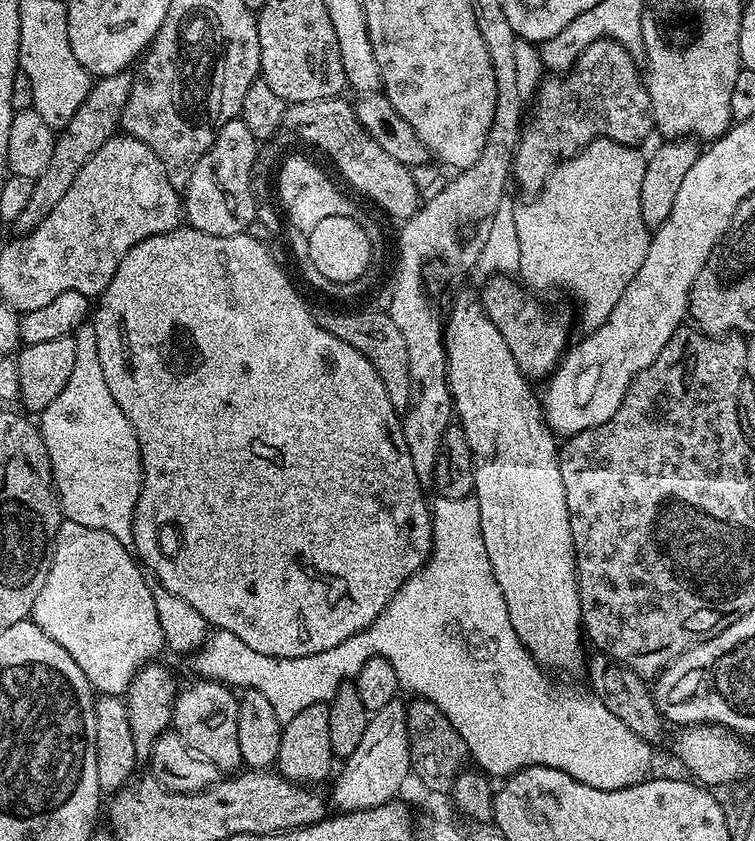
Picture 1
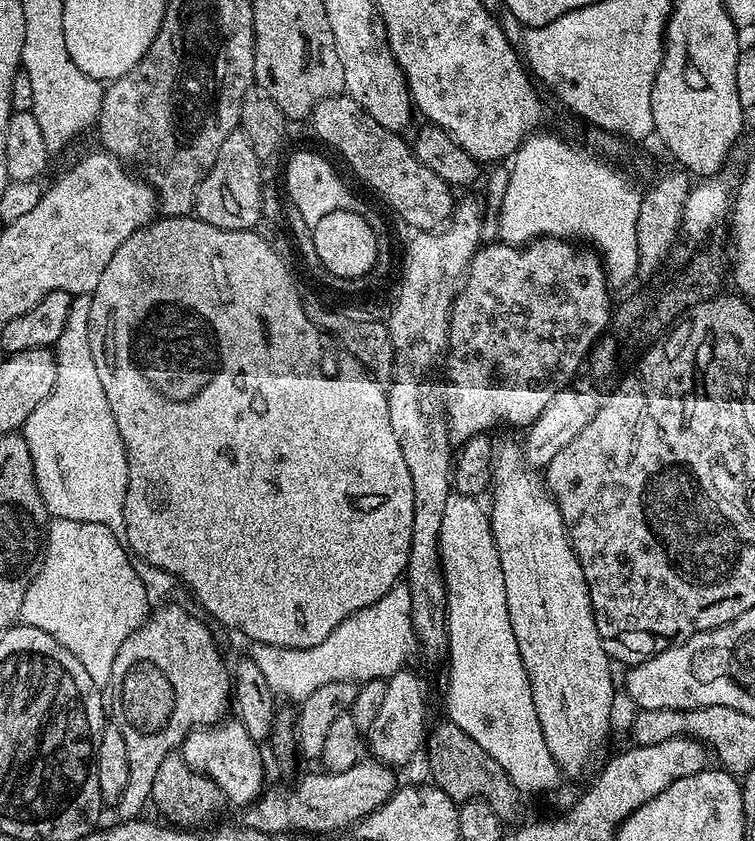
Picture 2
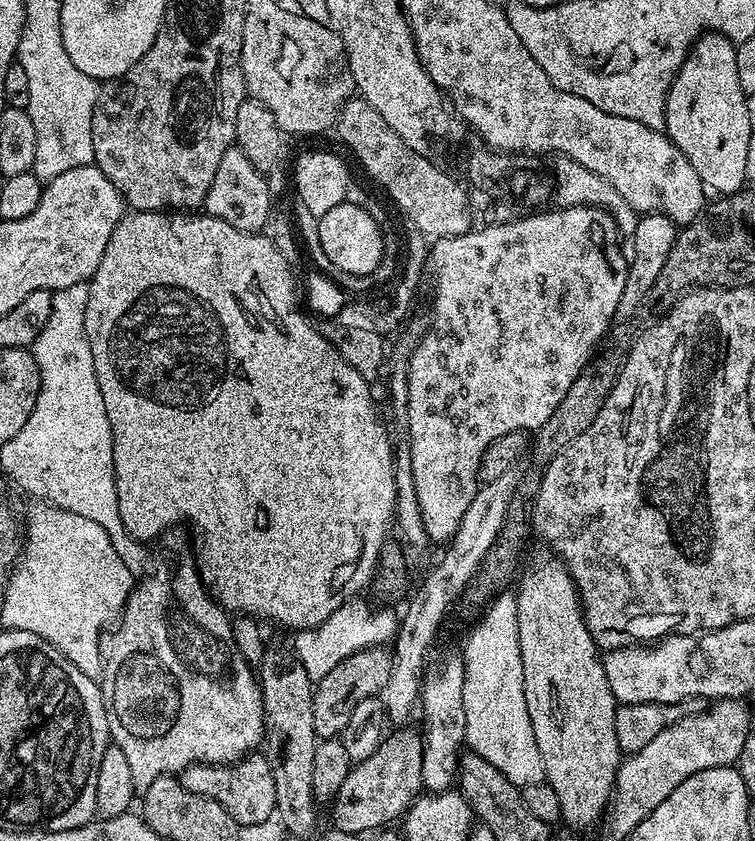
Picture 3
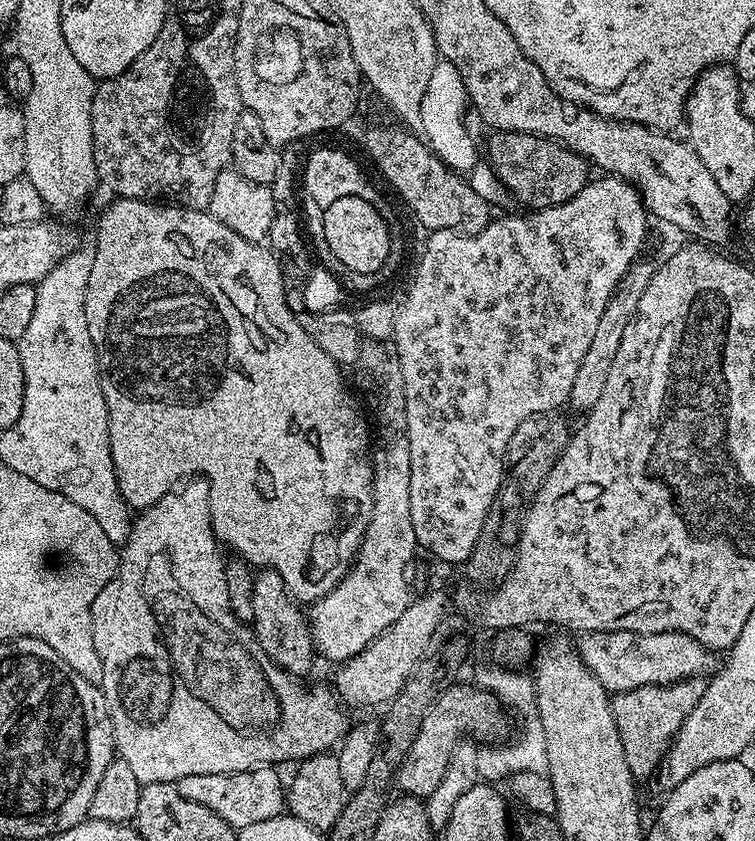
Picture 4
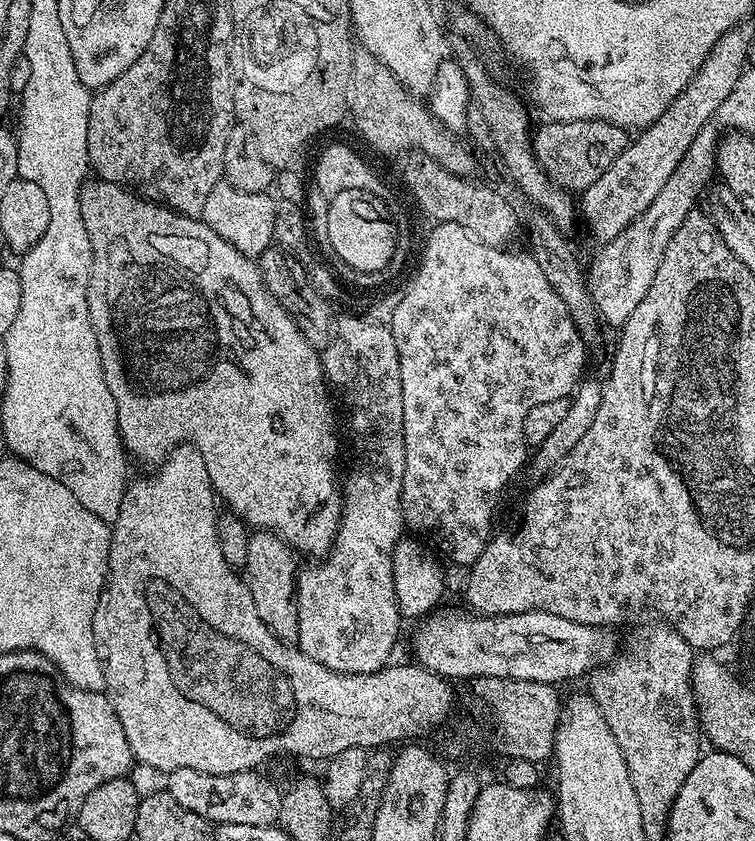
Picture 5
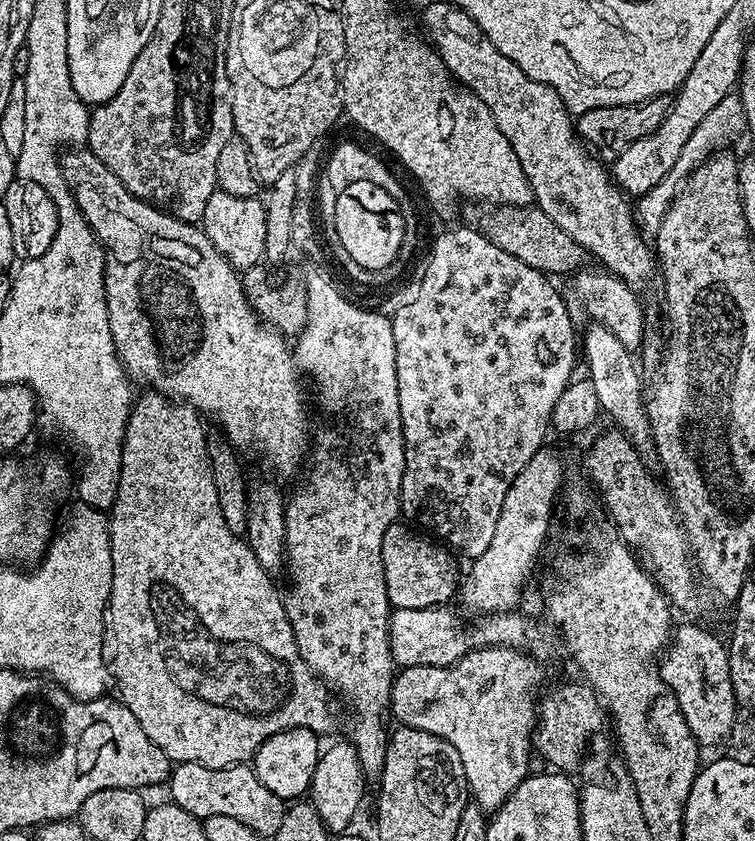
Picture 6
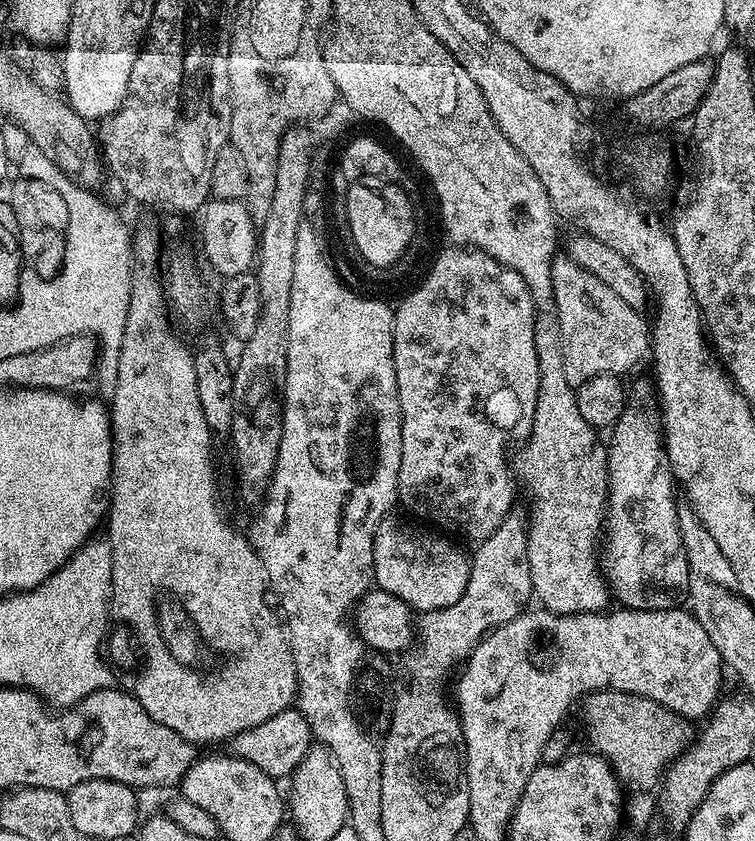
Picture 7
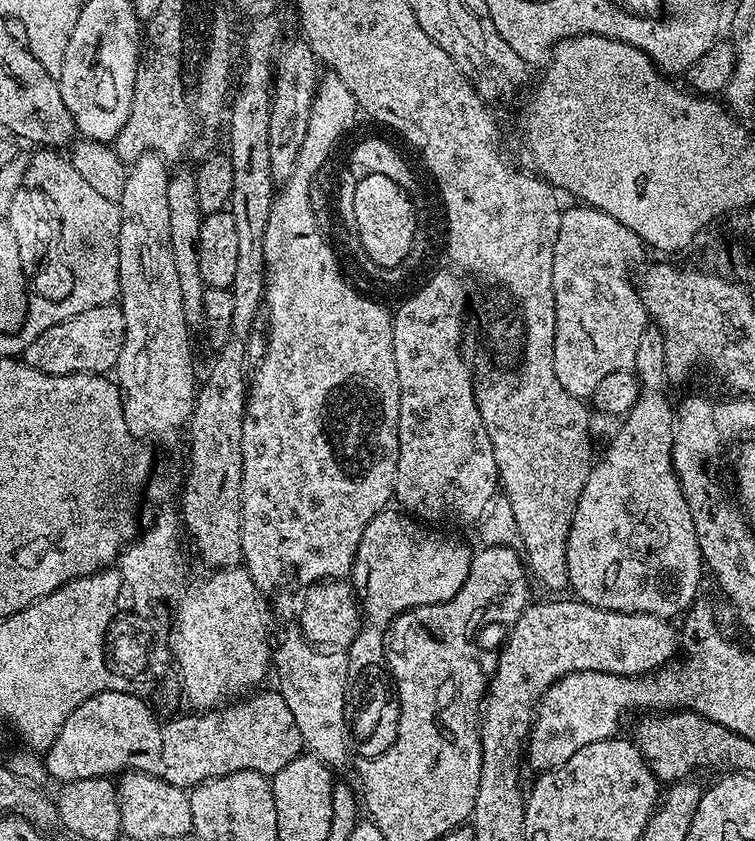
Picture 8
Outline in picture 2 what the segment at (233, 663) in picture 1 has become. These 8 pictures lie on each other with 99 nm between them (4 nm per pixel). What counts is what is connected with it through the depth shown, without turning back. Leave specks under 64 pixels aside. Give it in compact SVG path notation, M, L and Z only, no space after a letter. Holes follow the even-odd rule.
M449 494L442 513L440 566L448 592L447 719L457 724L514 782L521 793L540 792L556 784L558 769L534 714L532 691L506 610L500 559L492 541L489 513L474 496ZM397 582L378 602L350 614L330 635L309 648L279 648L253 643L250 659L270 682L270 690L277 697L289 696L293 702L305 700L318 686L326 682L363 682L393 676L401 671L417 643L412 631L412 603L407 583Z

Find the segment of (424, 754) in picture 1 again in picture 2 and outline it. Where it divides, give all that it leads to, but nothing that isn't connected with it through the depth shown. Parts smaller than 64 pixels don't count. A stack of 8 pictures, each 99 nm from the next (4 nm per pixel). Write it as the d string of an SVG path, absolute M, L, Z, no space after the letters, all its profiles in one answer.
M447 718L441 720L441 724L431 725L426 736L431 783L457 802L485 800L500 820L511 822L520 812L520 789L514 786L514 782L510 782L506 770L502 770L502 766L498 766L498 762L494 762L494 758L490 758L490 754L486 754L486 750L482 750L482 746L478 746L470 734L466 734L466 730Z

